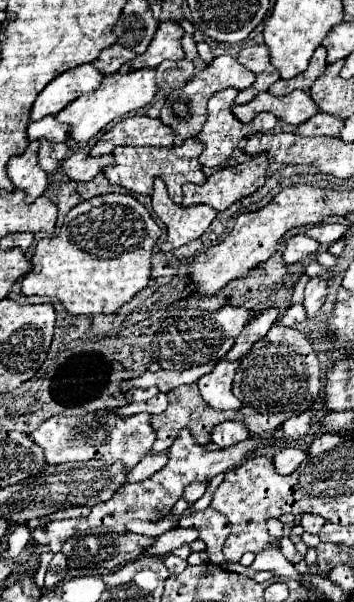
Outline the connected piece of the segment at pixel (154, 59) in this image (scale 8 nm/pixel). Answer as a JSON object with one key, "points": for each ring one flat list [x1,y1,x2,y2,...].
{"points":[[176,21,160,23,148,49,142,55,138,55,136,59,124,63,120,67,120,73,132,73,132,71,138,71,144,67,158,67,166,59,170,59,170,61,184,59,184,51,180,45,182,35,184,35,184,29]]}

